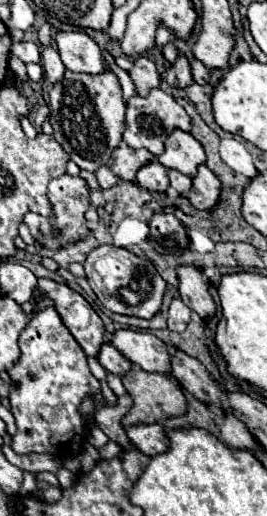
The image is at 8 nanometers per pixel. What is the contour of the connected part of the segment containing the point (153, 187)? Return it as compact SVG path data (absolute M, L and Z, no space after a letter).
M150 161L138 169L138 185L148 191L166 191L168 189L168 173L160 161Z

